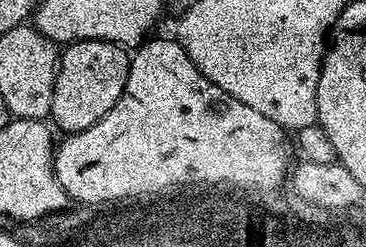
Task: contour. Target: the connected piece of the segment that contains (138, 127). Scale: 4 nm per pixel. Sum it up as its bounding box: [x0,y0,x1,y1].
[54,39,292,200]

